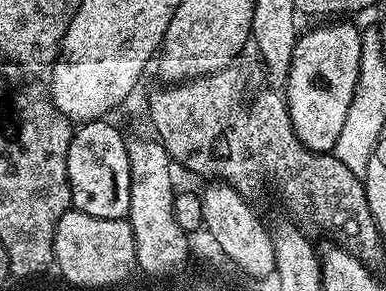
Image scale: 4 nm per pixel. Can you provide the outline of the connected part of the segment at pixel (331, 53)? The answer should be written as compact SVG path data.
M327 22L318 23L318 24L321 24L318 26L318 28L313 28L310 30L310 32L302 31L300 33L300 35L298 35L297 45L295 46L295 50L293 51L293 57L291 58L291 70L289 71L289 81L285 83L285 87L283 89L283 99L284 99L285 103L289 105L289 125L291 125L291 127L293 127L293 132L299 138L299 142L301 143L301 146L303 148L309 149L309 151L314 154L332 153L333 147L335 146L335 142L339 142L339 133L343 130L343 122L347 118L347 109L349 109L349 107L351 107L351 98L355 94L355 86L357 85L357 79L359 78L359 62L361 61L361 38L363 35L362 29L360 29L360 30L357 29L356 26L353 24L323 24L323 23L327 23Z

